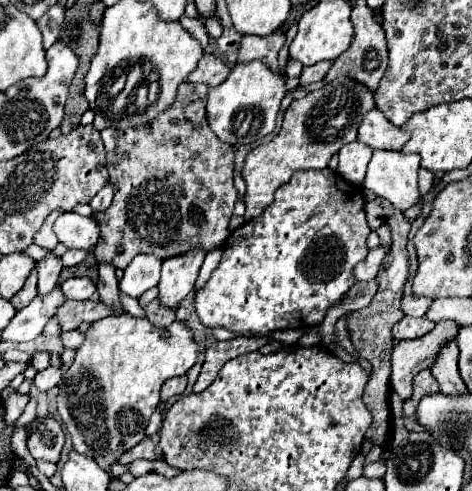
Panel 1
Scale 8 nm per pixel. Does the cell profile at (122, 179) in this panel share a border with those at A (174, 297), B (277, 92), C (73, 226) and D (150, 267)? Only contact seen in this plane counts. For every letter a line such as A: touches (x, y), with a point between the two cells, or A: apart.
A: touches (185, 253)
B: touches (210, 128)
C: touches (98, 231)
D: touches (143, 254)

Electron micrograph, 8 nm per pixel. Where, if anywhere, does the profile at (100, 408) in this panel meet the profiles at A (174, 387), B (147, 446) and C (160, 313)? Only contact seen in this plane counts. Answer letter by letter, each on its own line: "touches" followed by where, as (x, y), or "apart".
A: touches (164, 382)
B: touches (131, 447)
C: touches (156, 326)

